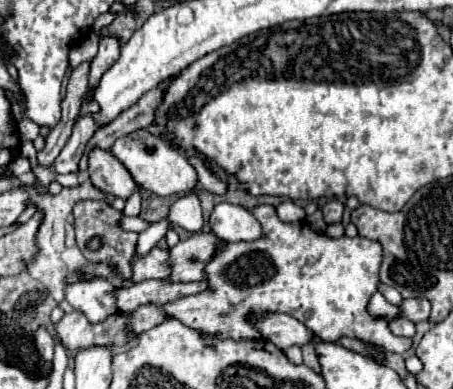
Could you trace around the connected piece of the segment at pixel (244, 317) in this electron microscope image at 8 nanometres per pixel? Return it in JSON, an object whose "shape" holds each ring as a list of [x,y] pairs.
{"shape":[[[258,205],[252,209],[254,217],[262,223],[262,237],[246,243],[224,243],[224,247],[218,251],[218,255],[210,261],[206,267],[210,289],[178,299],[174,303],[156,307],[156,305],[142,305],[136,311],[132,311],[132,329],[136,333],[142,333],[158,323],[162,323],[168,317],[180,319],[184,325],[198,329],[202,333],[210,333],[216,337],[228,337],[228,339],[258,339],[260,333],[250,325],[250,313],[254,311],[280,311],[290,313],[298,321],[306,321],[306,327],[314,331],[324,341],[338,341],[340,337],[352,337],[360,339],[364,343],[378,345],[384,351],[392,353],[406,353],[412,347],[412,339],[402,339],[390,331],[388,319],[376,317],[368,311],[370,297],[378,291],[380,283],[380,263],[382,263],[382,247],[376,241],[364,239],[364,237],[340,237],[332,239],[324,233],[314,231],[308,223],[284,223],[280,221],[274,205]]]}

